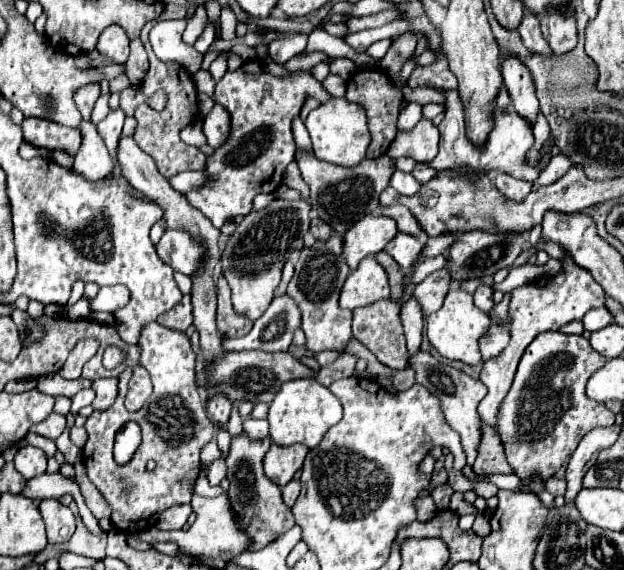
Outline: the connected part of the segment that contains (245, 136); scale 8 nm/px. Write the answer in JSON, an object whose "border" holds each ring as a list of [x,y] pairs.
{"border":[[[259,60],[243,62],[239,70],[231,72],[231,74],[227,72],[221,78],[221,82],[217,82],[213,100],[217,104],[223,104],[231,114],[231,138],[221,148],[217,148],[211,158],[207,158],[205,170],[209,174],[209,182],[201,190],[187,192],[189,202],[195,208],[199,208],[213,222],[215,228],[221,228],[227,220],[231,220],[235,216],[247,216],[251,212],[253,198],[259,192],[265,192],[265,186],[269,186],[267,190],[271,192],[281,184],[287,164],[295,158],[295,148],[293,148],[295,140],[293,140],[293,132],[291,132],[291,122],[301,112],[307,98],[315,98],[319,102],[331,100],[329,92],[323,88],[323,84],[311,72],[289,72],[287,76],[275,76],[275,74],[265,72],[265,68]]]}

